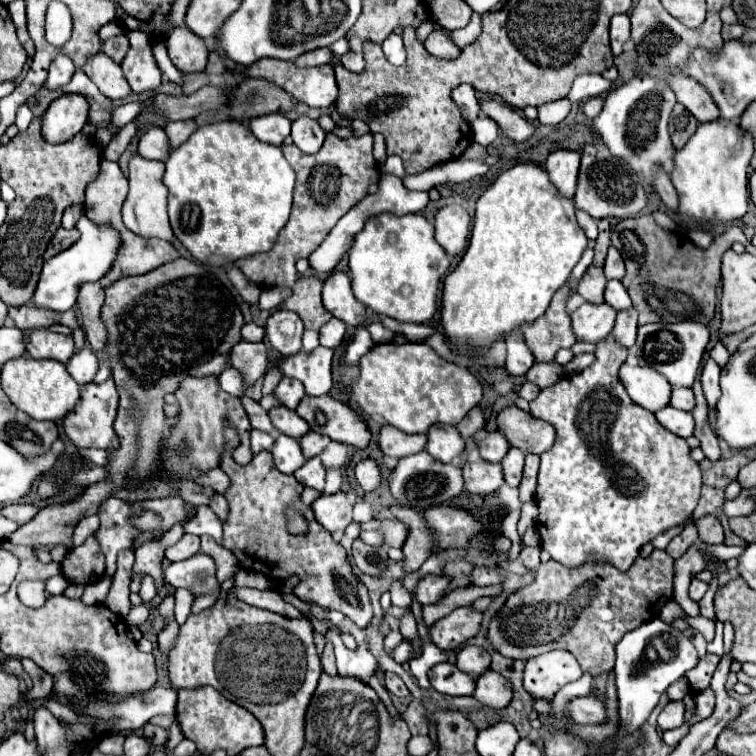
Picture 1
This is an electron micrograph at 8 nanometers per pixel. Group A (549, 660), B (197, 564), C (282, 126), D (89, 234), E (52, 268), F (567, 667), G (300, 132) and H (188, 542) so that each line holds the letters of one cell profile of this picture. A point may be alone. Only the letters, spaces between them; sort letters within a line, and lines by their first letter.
A F
B
C
D E
G
H

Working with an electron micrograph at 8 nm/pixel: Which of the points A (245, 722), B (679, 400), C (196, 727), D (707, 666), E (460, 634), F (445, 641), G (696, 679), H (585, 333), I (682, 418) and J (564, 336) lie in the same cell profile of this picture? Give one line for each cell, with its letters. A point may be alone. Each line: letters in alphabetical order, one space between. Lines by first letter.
A C
B
D G
E F
H
I
J

